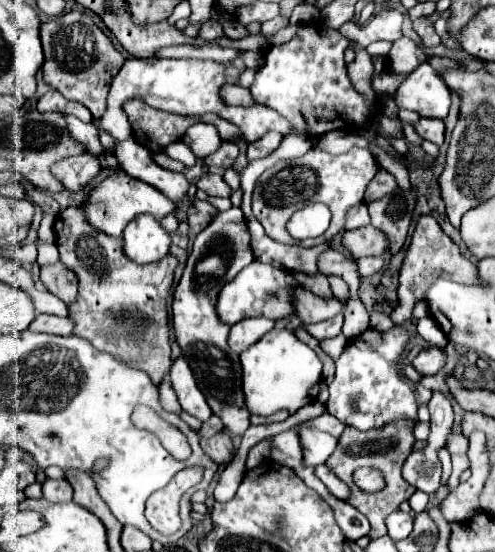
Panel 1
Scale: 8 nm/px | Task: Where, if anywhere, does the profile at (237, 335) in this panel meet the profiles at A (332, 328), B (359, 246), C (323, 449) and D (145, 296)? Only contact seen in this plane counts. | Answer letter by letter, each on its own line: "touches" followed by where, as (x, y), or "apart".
A: apart
B: apart
C: apart
D: apart

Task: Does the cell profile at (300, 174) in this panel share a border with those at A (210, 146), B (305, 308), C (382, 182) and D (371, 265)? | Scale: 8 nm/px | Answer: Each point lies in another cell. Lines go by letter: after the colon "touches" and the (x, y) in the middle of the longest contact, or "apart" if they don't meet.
A: apart
B: apart
C: touches (369, 182)
D: apart

